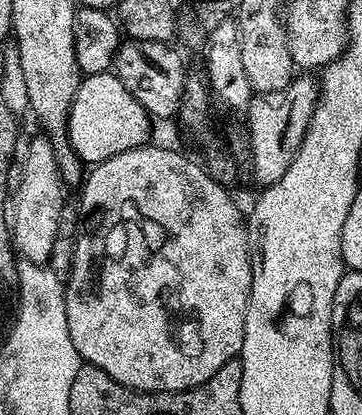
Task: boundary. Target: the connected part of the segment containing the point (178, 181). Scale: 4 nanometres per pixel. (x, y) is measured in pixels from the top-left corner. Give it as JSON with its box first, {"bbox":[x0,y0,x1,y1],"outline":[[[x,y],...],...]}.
{"bbox":[65,144,253,394],"outline":[[[148,144],[133,148],[129,152],[121,152],[104,162],[94,163],[81,183],[83,195],[80,196],[78,205],[80,207],[83,205],[89,213],[99,217],[95,227],[89,230],[86,237],[90,242],[95,242],[95,250],[99,252],[95,262],[97,266],[101,266],[101,272],[105,270],[105,276],[103,276],[103,282],[99,278],[97,282],[93,282],[93,284],[103,284],[97,296],[91,296],[91,298],[83,296],[81,300],[77,296],[67,296],[65,312],[69,324],[69,336],[73,340],[73,348],[77,348],[80,359],[86,365],[101,368],[106,374],[113,376],[117,384],[128,386],[131,390],[142,390],[145,394],[197,388],[205,384],[205,380],[212,378],[221,368],[221,364],[229,364],[229,360],[239,358],[243,352],[245,316],[253,284],[251,251],[247,249],[245,214],[244,211],[239,211],[238,204],[231,199],[232,191],[210,178],[206,169],[196,159],[195,162],[175,150],[166,150],[163,146]]]}

